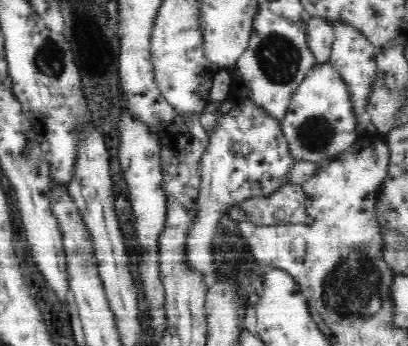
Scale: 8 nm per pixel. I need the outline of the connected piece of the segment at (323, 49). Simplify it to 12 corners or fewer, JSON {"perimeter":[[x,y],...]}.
{"perimeter":[[329,21],[306,22],[306,44],[317,66],[327,65],[335,37]]}

